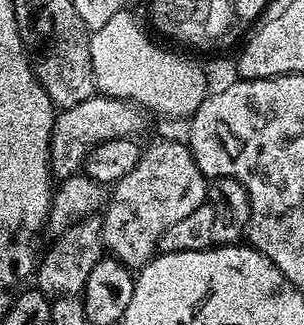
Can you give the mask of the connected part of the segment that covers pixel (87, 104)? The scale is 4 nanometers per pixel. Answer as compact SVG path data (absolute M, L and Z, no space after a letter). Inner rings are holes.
M96 95L76 107L60 110L48 134L48 168L50 176L61 182L80 172L95 146L116 138L136 136L147 119L146 112L131 101Z

